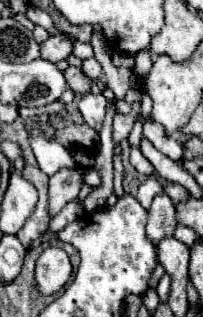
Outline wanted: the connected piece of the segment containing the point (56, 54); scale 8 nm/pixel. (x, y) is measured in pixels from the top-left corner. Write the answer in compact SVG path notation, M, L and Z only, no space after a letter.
M51 34L43 44L41 44L41 58L49 62L59 62L63 58L69 58L73 52L73 38L65 34Z

